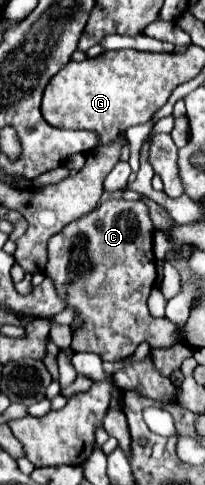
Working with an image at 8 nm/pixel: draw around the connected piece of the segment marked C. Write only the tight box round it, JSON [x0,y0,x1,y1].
[45,198,180,362]

